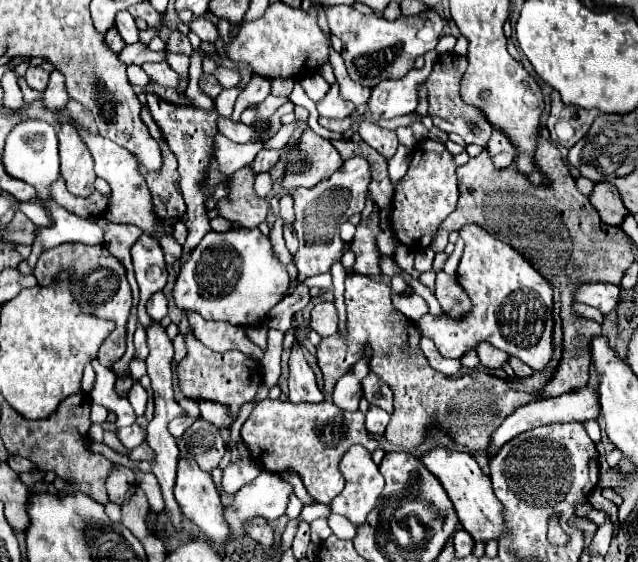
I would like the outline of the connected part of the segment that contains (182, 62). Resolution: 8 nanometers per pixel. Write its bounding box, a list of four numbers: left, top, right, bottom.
[166,49,188,95]

